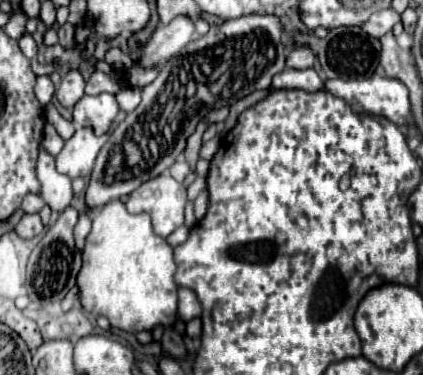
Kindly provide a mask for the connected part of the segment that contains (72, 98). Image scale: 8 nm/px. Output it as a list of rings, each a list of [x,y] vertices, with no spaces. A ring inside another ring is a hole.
[[[73,70],[73,72],[69,72],[67,76],[63,76],[63,82],[61,82],[61,86],[57,88],[55,96],[57,96],[57,100],[61,102],[61,106],[73,108],[73,106],[85,96],[83,90],[85,90],[85,80],[81,78],[81,72]]]

